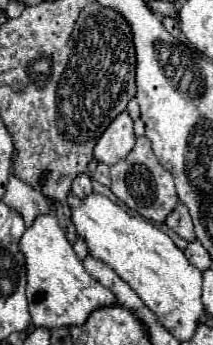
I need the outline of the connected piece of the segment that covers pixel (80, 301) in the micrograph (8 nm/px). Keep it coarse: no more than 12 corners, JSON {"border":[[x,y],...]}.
{"border":[[53,212],[19,240],[35,328],[81,326],[115,302]]}

